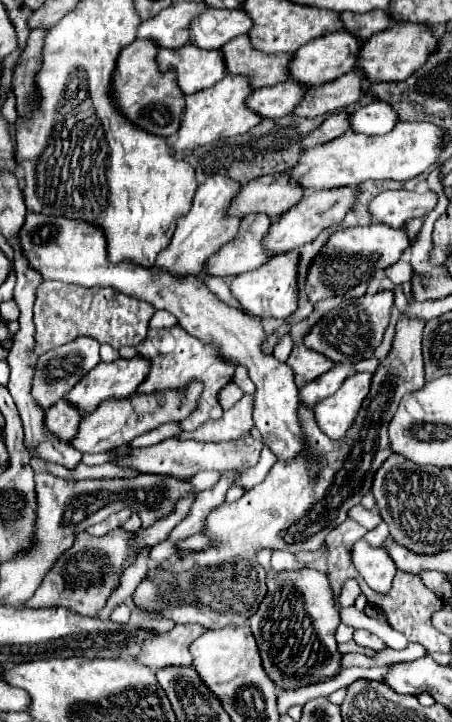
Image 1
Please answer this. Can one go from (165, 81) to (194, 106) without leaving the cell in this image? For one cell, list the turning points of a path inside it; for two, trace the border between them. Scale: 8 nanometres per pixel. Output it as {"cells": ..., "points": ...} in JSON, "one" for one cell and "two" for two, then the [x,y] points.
{"cells":"two","points":[[172,139],[178,132],[178,129],[180,128],[182,122],[182,111],[185,109],[186,95]]}

